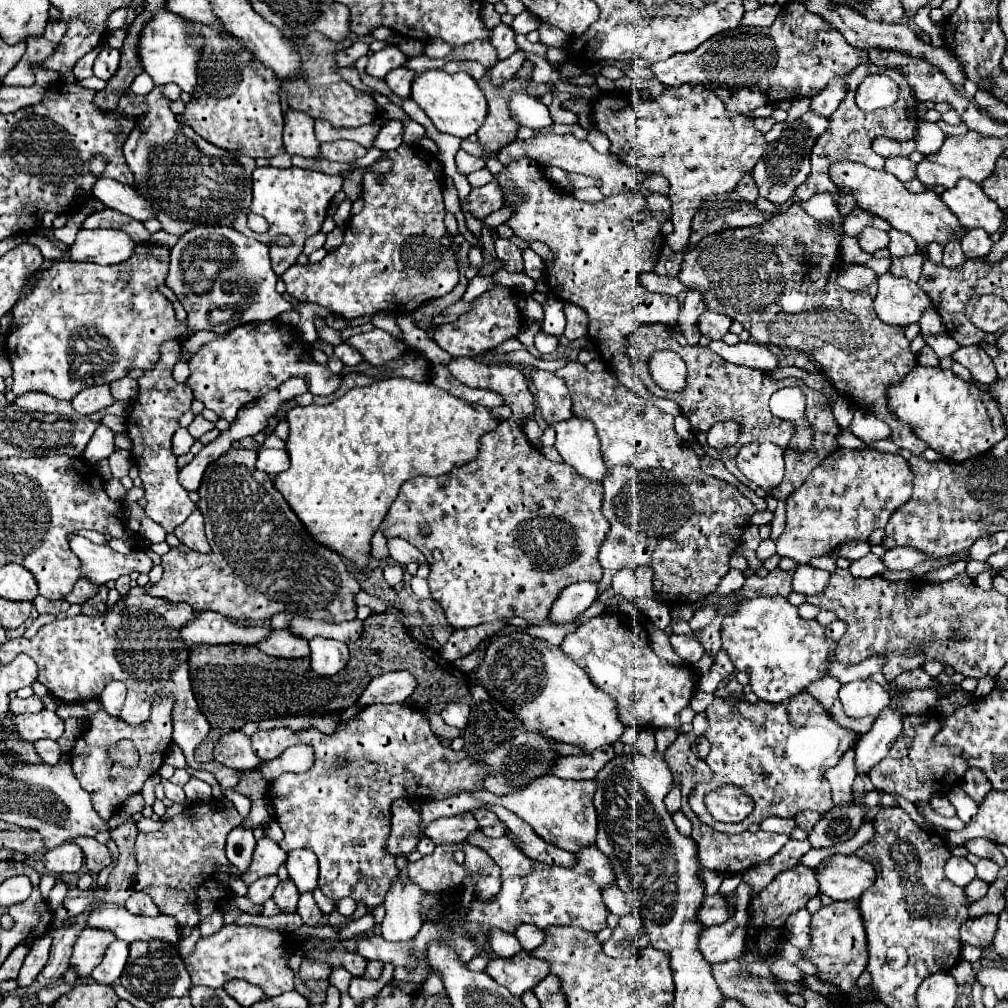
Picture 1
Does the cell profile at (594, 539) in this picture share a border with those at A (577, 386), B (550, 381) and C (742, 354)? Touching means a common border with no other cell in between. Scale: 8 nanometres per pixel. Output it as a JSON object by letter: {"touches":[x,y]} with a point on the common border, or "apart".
{"A":{"touches":[607,531]},"B":{"touches":[534,400]},"C":"apart"}

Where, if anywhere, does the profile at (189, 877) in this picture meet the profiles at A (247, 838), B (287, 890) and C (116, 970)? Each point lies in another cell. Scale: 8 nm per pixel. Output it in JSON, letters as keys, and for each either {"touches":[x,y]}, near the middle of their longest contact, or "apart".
{"A":{"touches":[225,853]},"B":"apart","C":"apart"}

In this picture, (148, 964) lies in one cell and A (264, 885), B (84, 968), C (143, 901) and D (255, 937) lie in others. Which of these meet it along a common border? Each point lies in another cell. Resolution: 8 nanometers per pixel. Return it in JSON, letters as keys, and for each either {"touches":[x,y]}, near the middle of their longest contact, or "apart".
{"A":"apart","B":"apart","C":"apart","D":{"touches":[188,972]}}

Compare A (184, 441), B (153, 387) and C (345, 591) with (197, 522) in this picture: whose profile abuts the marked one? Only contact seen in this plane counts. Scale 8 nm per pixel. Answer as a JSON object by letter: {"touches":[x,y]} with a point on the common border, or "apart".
{"A":"apart","B":{"touches":[183,521]},"C":{"touches":[204,532]}}

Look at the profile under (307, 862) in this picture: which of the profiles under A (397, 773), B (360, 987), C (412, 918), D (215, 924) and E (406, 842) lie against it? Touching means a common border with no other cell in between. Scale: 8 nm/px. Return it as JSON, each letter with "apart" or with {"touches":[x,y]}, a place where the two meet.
{"A":{"touches":[316,860]},"B":"apart","C":"apart","D":"apart","E":"apart"}

